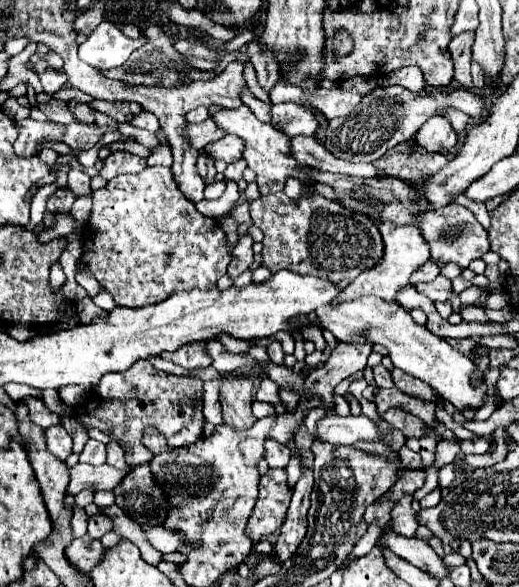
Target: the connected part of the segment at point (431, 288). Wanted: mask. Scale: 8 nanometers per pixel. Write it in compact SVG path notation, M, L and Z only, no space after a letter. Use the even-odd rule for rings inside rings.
M436 276L432 282L420 282L416 284L416 290L424 296L428 296L430 300L448 300L452 298L452 282L446 276Z

